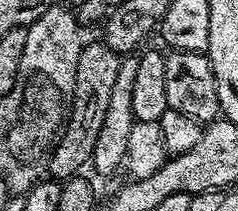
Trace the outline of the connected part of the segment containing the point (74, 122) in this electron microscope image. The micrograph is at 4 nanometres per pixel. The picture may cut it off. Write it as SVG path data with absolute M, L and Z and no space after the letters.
M104 41L86 42L79 53L79 65L75 69L75 93L73 106L69 109L69 118L53 145L53 153L49 157L48 174L54 180L64 181L73 178L93 158L95 140L99 138L99 129L103 125L103 116L107 113L107 104L111 98L111 89L119 77L119 56Z

